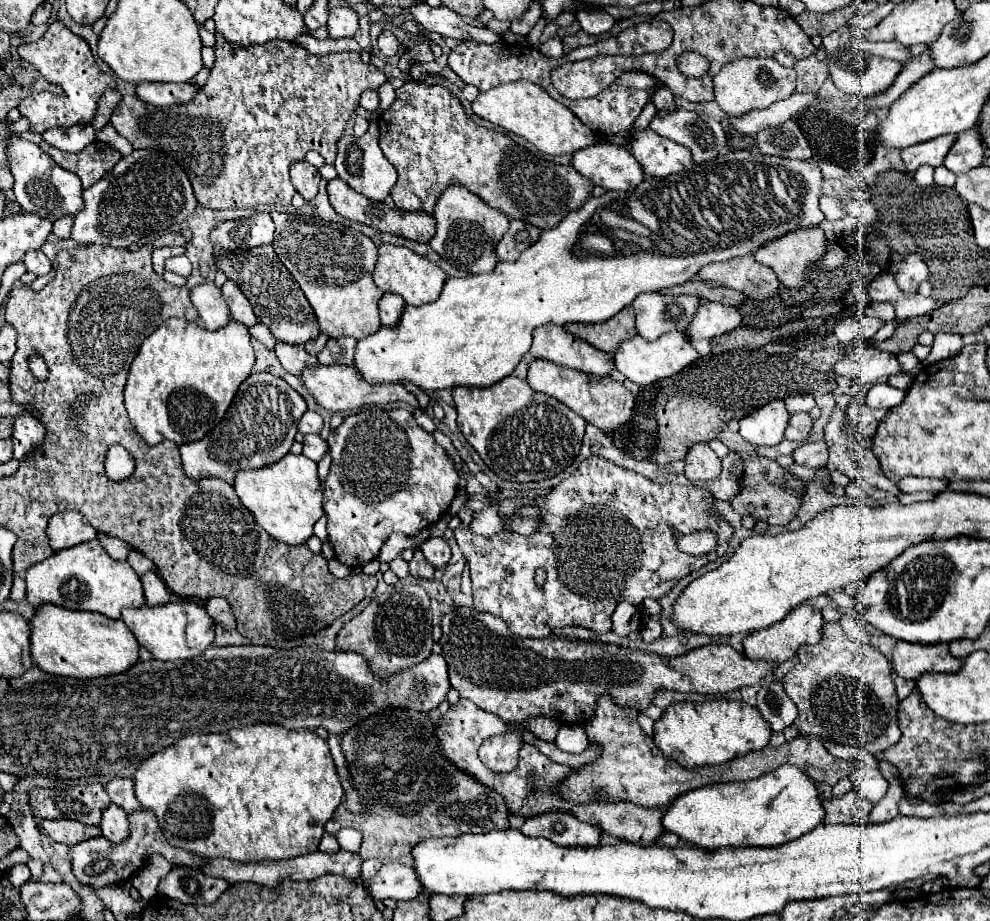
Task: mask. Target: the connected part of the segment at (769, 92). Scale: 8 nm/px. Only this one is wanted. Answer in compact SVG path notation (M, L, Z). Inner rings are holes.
M738 58L726 64L714 76L714 96L718 106L734 118L748 114L750 110L762 110L778 100L786 100L796 88L796 72L784 68L774 58Z

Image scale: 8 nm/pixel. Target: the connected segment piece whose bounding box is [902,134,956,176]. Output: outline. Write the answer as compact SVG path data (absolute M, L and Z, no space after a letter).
M948 134L948 136L938 136L936 140L928 140L928 142L920 142L920 144L914 144L914 146L908 146L902 150L902 160L904 160L904 166L906 166L906 172L910 176L916 174L916 170L922 166L922 164L928 164L928 166L940 166L944 156L948 154L950 146L954 144L956 136L954 134Z

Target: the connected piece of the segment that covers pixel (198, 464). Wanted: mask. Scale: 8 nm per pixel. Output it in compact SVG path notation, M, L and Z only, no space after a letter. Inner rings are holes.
M268 372L250 374L234 396L234 402L222 420L222 428L214 428L206 438L198 442L180 446L184 474L188 474L192 480L212 476L232 484L240 470L262 468L280 460L290 452L294 434L298 432L298 420L304 412L304 398L282 378Z

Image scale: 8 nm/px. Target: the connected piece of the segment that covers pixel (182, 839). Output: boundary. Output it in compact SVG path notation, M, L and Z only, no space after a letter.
M252 724L252 726L244 726L238 730L234 728L234 730L220 732L220 734L186 736L184 740L178 740L176 744L172 744L172 748L160 750L158 754L150 756L148 760L144 760L144 764L138 766L138 770L134 774L134 794L136 794L138 802L142 804L142 808L152 810L156 814L164 838L174 848L188 850L202 858L218 858L220 856L220 858L230 858L230 860L238 860L238 862L260 862L260 860L286 860L286 858L296 858L300 854L316 852L320 838L324 834L324 826L332 818L334 810L340 806L344 790L336 776L336 768L334 768L334 760L330 756L328 744L316 732L312 732L312 730L290 732L276 724Z

